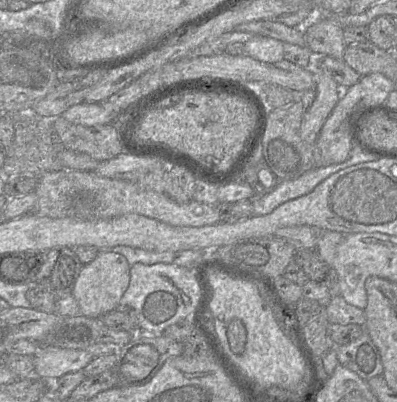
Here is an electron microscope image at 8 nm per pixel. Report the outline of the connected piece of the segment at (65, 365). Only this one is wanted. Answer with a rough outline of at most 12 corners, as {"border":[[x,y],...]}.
{"border":[[39,346],[35,377],[50,382],[83,369],[86,350]]}

